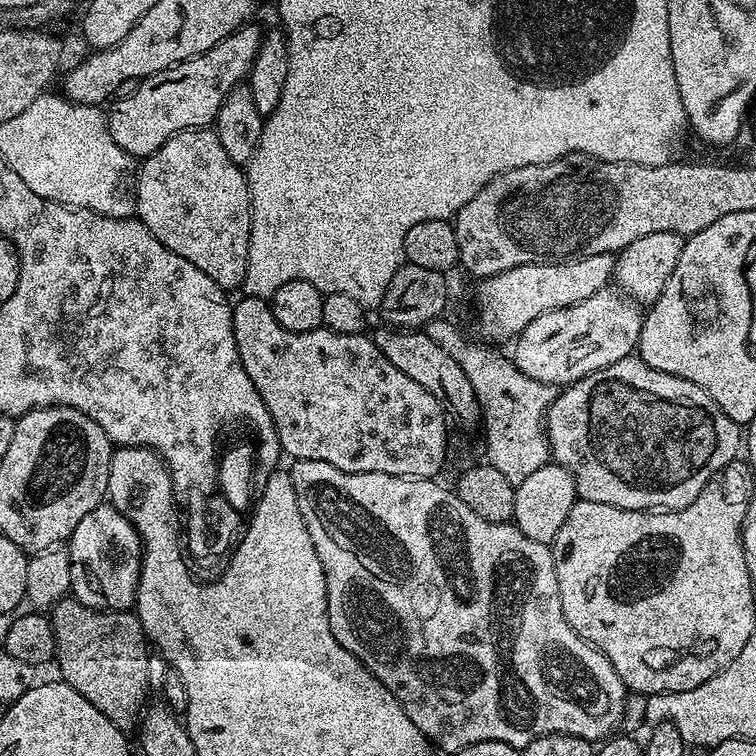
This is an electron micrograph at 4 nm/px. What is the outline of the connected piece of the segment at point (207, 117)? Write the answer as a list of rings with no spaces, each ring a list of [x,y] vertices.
[[[249,22],[206,54],[183,60],[181,64],[141,80],[138,90],[130,98],[116,100],[116,109],[107,113],[108,129],[114,142],[122,146],[129,158],[143,158],[154,154],[180,132],[208,128],[215,121],[226,94],[230,94],[230,90],[240,85],[251,72],[261,35],[262,28]]]

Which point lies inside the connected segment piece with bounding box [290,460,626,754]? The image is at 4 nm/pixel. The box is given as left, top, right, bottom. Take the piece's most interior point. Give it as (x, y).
(459, 618)

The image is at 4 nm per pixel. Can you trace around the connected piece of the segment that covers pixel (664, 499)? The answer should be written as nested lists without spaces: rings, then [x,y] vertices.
[[[633,354],[622,358],[622,362],[614,362],[614,366],[606,366],[594,374],[581,380],[575,380],[563,390],[557,391],[556,400],[549,406],[546,417],[546,431],[551,459],[561,464],[574,478],[577,497],[590,502],[602,502],[606,506],[618,506],[622,510],[675,510],[690,506],[698,494],[720,471],[736,456],[736,451],[742,448],[742,428],[727,416],[694,382],[686,382],[686,378],[678,378],[674,374],[666,374],[654,370],[654,366],[646,366],[646,362],[639,355]]]

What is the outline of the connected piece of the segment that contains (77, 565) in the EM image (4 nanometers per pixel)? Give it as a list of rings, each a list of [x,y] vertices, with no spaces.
[[[105,502],[90,510],[74,526],[66,547],[70,554],[70,592],[75,600],[103,612],[127,612],[135,605],[144,546],[136,527],[117,508]]]

